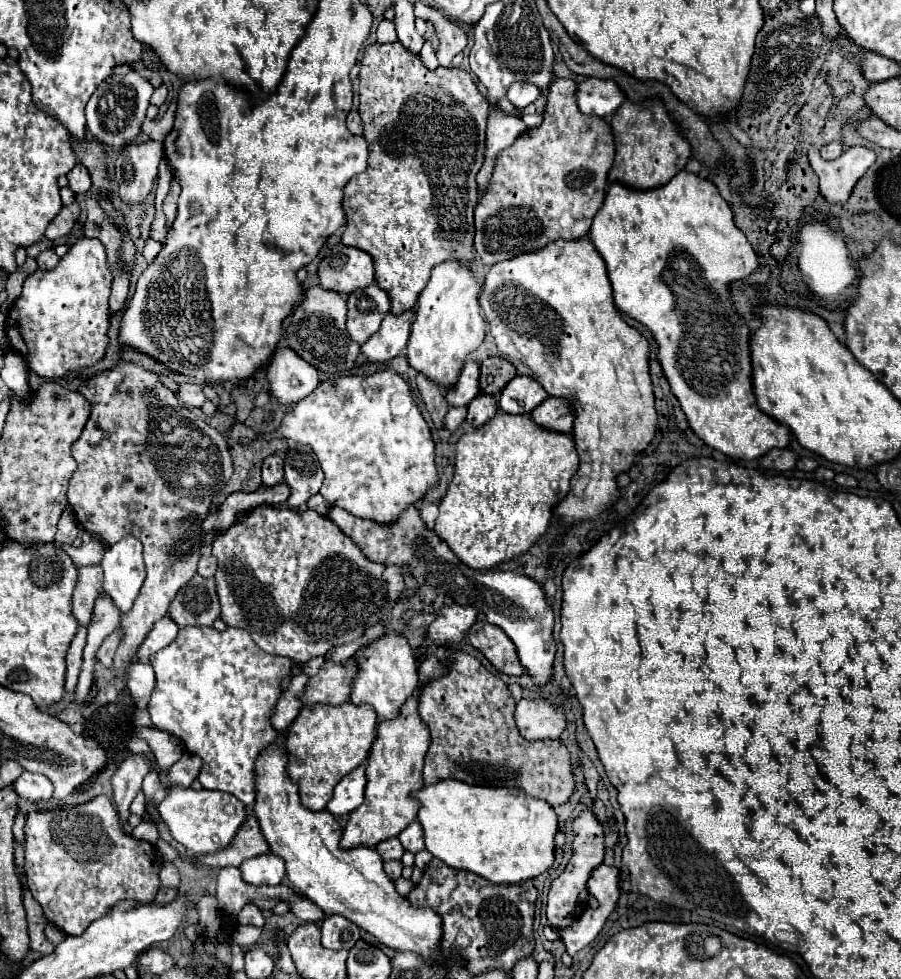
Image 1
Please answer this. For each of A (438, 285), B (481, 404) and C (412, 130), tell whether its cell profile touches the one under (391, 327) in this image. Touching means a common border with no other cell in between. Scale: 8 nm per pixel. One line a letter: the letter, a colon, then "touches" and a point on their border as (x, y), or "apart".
A: touches (410, 330)
B: apart
C: touches (402, 312)

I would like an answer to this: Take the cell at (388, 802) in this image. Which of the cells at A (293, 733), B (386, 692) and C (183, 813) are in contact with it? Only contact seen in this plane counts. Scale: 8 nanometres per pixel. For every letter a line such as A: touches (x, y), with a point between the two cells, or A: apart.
A: touches (372, 742)
B: touches (400, 708)
C: apart

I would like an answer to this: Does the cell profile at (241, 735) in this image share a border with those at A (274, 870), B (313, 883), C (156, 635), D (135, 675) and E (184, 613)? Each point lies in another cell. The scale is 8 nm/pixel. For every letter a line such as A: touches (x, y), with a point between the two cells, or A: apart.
A: apart
B: touches (256, 772)
C: touches (166, 645)
D: touches (154, 684)
E: touches (196, 626)

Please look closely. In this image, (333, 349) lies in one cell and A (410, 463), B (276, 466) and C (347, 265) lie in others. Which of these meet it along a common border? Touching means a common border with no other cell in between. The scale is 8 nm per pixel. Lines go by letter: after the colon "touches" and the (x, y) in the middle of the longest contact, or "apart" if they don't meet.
A: touches (341, 374)
B: apart
C: touches (331, 290)

